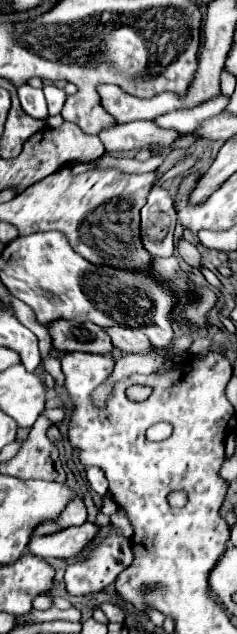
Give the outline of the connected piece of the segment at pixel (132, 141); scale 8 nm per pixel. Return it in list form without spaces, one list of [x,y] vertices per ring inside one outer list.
[[[132,121],[108,127],[100,131],[98,137],[108,153],[124,153],[150,145],[172,145],[178,137],[178,131],[160,129],[154,121]]]

